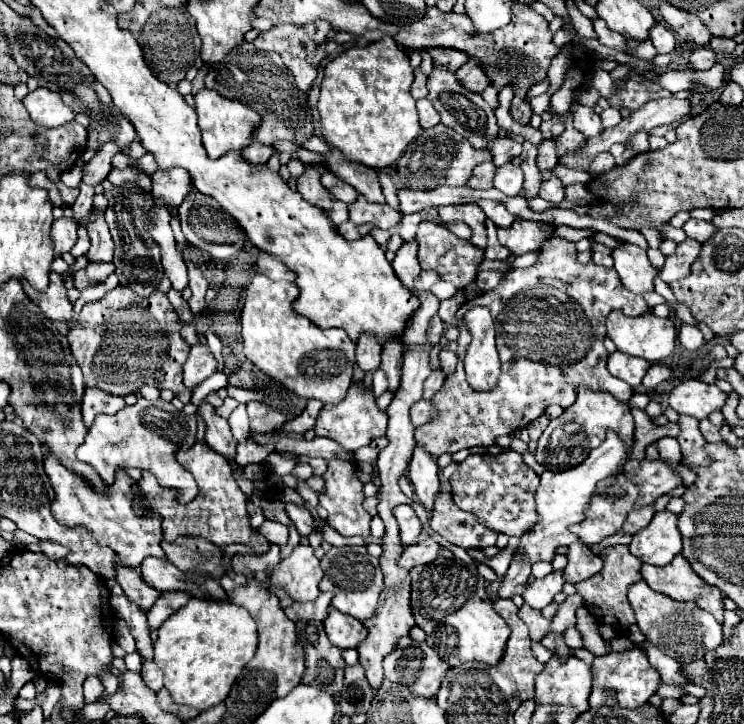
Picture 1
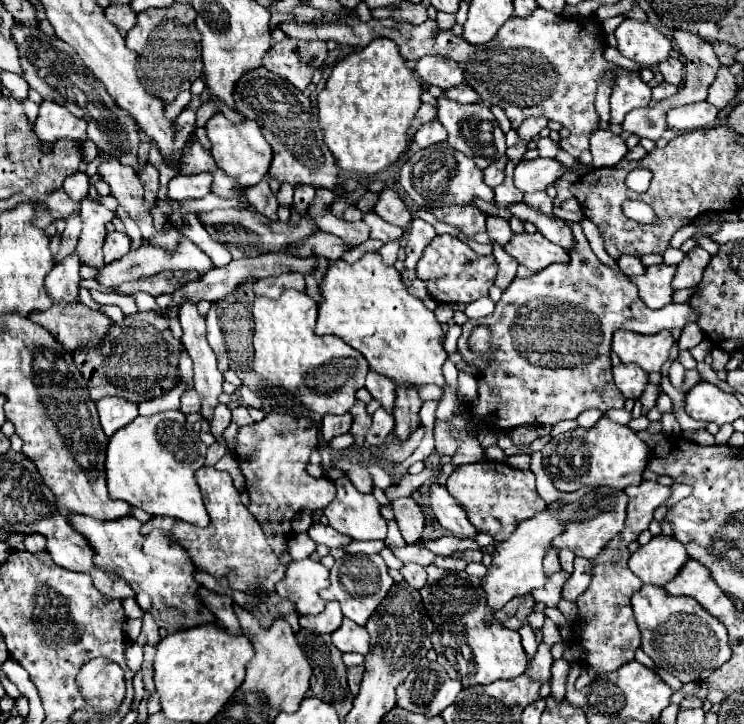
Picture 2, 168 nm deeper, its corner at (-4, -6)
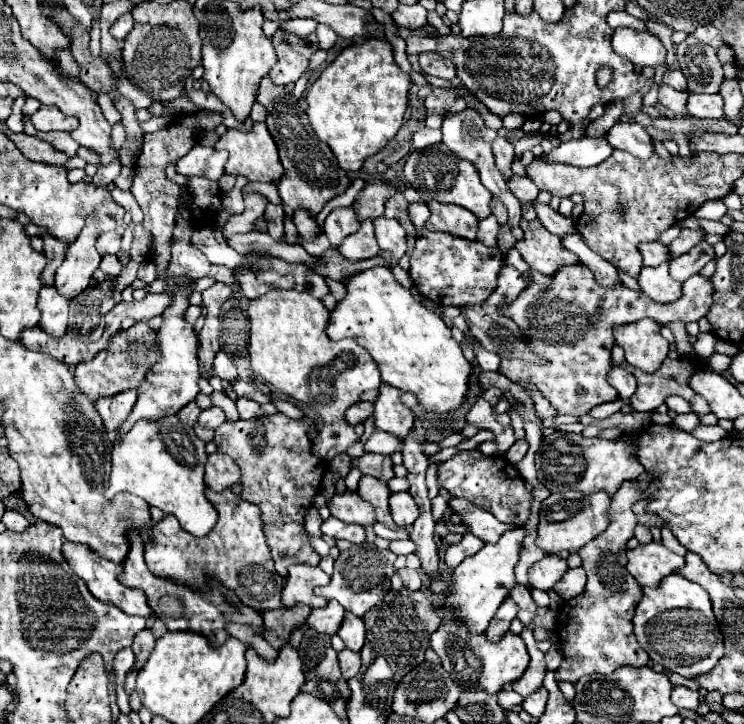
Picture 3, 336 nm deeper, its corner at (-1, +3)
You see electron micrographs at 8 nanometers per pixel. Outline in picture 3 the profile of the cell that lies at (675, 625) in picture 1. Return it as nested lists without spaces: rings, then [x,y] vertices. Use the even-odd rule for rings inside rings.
[[[680,575],[664,577],[656,589],[644,587],[632,623],[638,643],[650,655],[652,663],[660,663],[686,679],[710,671],[724,655],[724,637],[708,593],[698,583]]]

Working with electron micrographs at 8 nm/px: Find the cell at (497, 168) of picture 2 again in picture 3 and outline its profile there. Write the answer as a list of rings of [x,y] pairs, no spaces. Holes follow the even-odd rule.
[[[498,137],[498,139],[492,143],[492,153],[494,153],[494,161],[496,161],[498,171],[508,179],[508,175],[512,173],[510,165],[512,165],[512,159],[514,159],[514,147],[512,147],[506,139]]]

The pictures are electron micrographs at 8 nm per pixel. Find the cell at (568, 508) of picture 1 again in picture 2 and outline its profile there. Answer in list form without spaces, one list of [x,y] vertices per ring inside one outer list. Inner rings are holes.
[[[561,508],[555,510],[553,514],[547,510],[537,512],[535,518],[521,522],[517,526],[517,530],[507,540],[495,544],[493,562],[487,570],[487,576],[481,578],[483,590],[487,592],[487,606],[491,608],[491,612],[503,608],[511,598],[525,596],[531,590],[541,588],[545,584],[545,572],[543,572],[541,562],[543,562],[547,548],[551,548],[553,538],[563,532],[563,526],[559,522],[559,514],[561,514]]]

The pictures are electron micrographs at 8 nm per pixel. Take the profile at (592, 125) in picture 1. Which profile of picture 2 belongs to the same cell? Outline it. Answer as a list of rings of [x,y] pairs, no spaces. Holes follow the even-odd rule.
[[[597,130],[591,134],[591,154],[595,168],[615,166],[629,152],[625,140],[609,130]]]

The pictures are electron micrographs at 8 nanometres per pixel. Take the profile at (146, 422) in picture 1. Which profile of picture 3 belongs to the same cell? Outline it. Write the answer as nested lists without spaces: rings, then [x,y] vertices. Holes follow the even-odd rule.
[[[166,415],[156,421],[140,419],[134,427],[124,433],[112,449],[112,493],[134,493],[148,505],[174,515],[182,529],[194,537],[204,537],[218,521],[218,513],[204,497],[204,463],[206,451],[204,441],[198,439],[192,427],[186,427],[178,415]]]

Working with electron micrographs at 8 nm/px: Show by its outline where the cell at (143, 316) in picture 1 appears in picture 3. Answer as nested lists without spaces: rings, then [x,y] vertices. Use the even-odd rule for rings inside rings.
[[[142,319],[130,329],[120,329],[112,335],[108,347],[100,351],[92,361],[82,361],[76,365],[74,375],[80,391],[84,391],[92,401],[108,395],[116,395],[126,389],[136,389],[146,379],[146,373],[160,361],[160,347],[156,343],[158,333],[148,327],[148,321]]]

